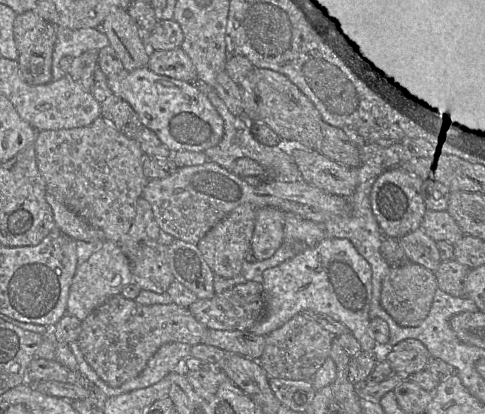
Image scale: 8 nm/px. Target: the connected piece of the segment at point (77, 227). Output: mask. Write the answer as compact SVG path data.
M46 190L46 201L52 208L55 228L74 240L93 242L104 240L104 233L84 221Z

